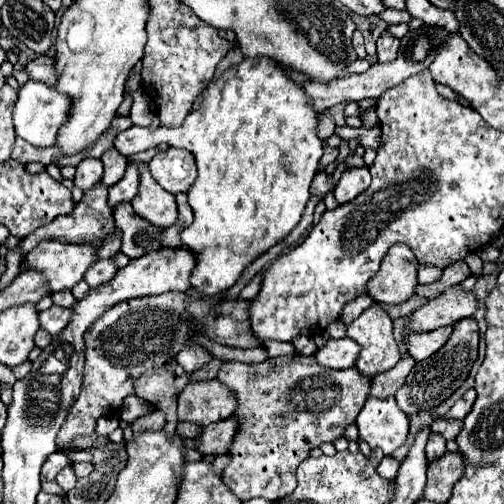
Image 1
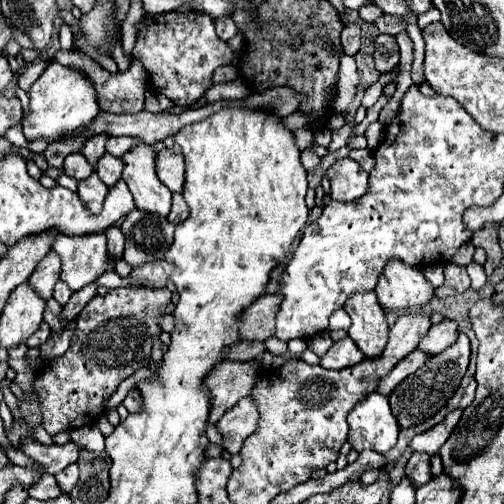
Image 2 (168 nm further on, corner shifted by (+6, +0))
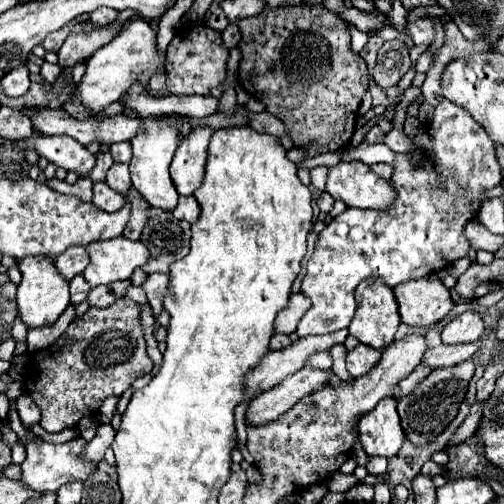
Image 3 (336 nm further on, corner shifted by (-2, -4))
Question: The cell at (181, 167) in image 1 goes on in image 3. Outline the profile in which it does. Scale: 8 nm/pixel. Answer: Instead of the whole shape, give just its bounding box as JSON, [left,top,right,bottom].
[170,124,214,196]

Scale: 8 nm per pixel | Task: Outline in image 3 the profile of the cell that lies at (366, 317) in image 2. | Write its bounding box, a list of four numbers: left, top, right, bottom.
[348,278,400,348]

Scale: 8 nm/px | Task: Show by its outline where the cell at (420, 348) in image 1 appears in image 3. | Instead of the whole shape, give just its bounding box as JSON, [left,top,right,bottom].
[442,312,484,344]

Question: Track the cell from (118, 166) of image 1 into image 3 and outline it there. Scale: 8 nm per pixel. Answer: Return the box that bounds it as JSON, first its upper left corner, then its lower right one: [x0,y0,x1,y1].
[106,164,132,194]

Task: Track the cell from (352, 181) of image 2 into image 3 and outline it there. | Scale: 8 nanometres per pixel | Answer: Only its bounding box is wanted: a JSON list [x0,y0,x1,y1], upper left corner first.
[326,162,396,210]

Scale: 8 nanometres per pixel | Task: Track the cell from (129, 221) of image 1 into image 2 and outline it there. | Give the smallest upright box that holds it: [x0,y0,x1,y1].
[122,208,174,266]

